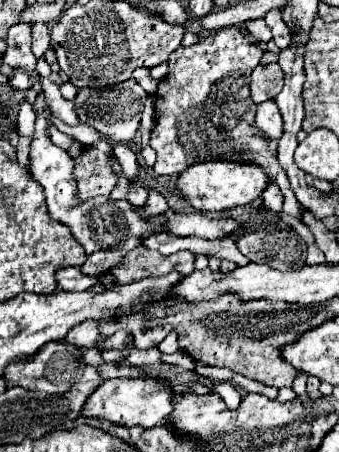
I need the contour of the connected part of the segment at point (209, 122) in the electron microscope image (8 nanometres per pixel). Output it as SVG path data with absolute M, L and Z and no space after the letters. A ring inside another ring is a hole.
M225 28L215 34L209 34L207 38L201 38L195 46L179 46L169 56L169 72L159 82L157 94L155 94L155 128L151 132L151 148L157 152L157 162L153 170L157 174L181 174L185 168L189 168L195 162L207 162L207 160L251 160L261 164L267 170L269 180L277 182L283 196L283 212L295 216L301 220L303 206L295 200L295 194L291 192L287 174L277 162L277 142L263 138L263 134L255 128L255 102L249 96L249 80L253 68L259 64L263 56L263 50L251 40L249 34L237 30L237 28Z

